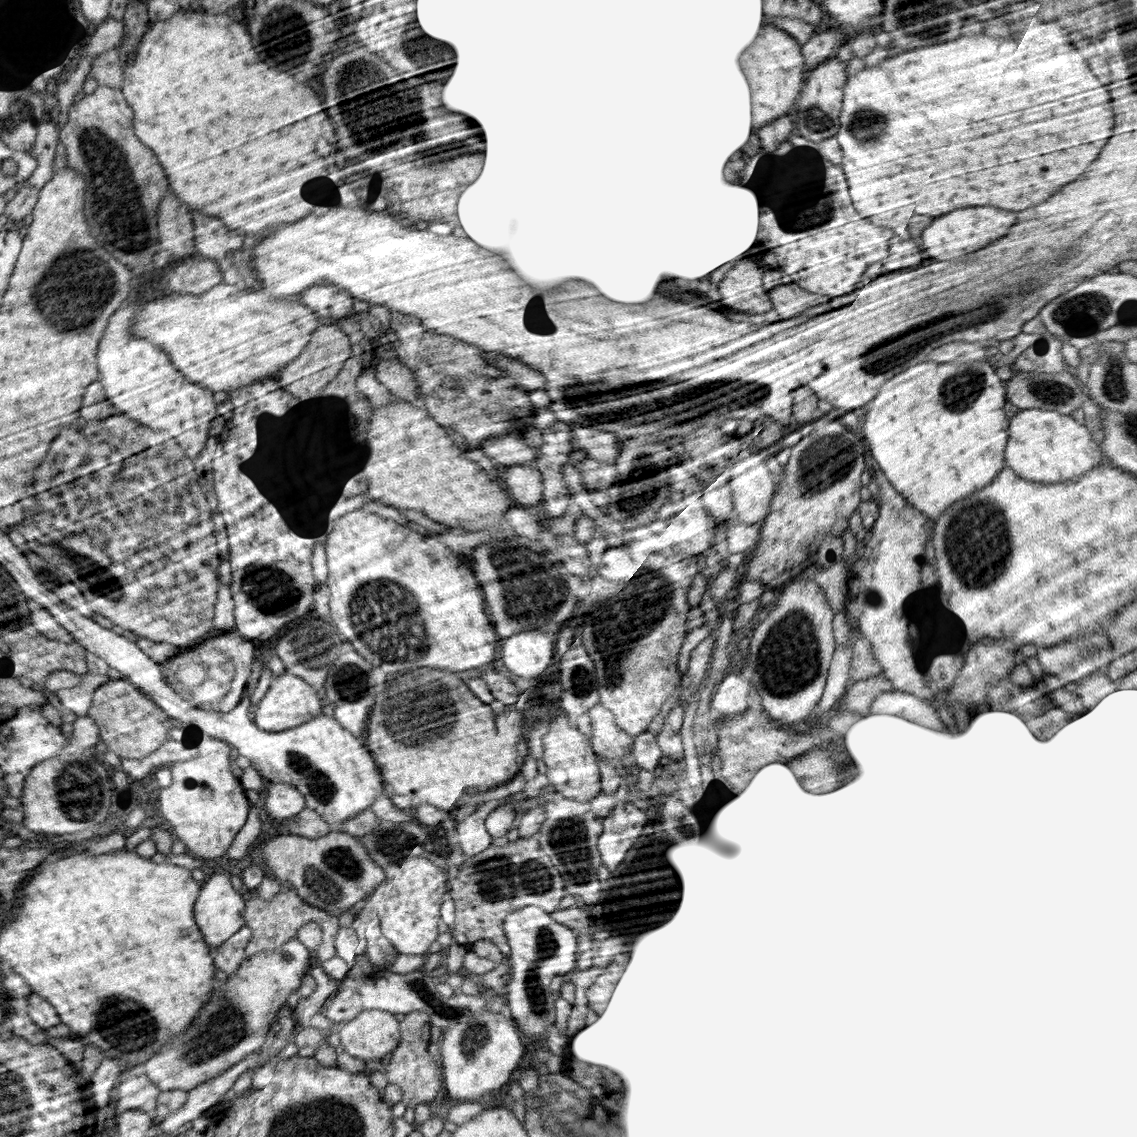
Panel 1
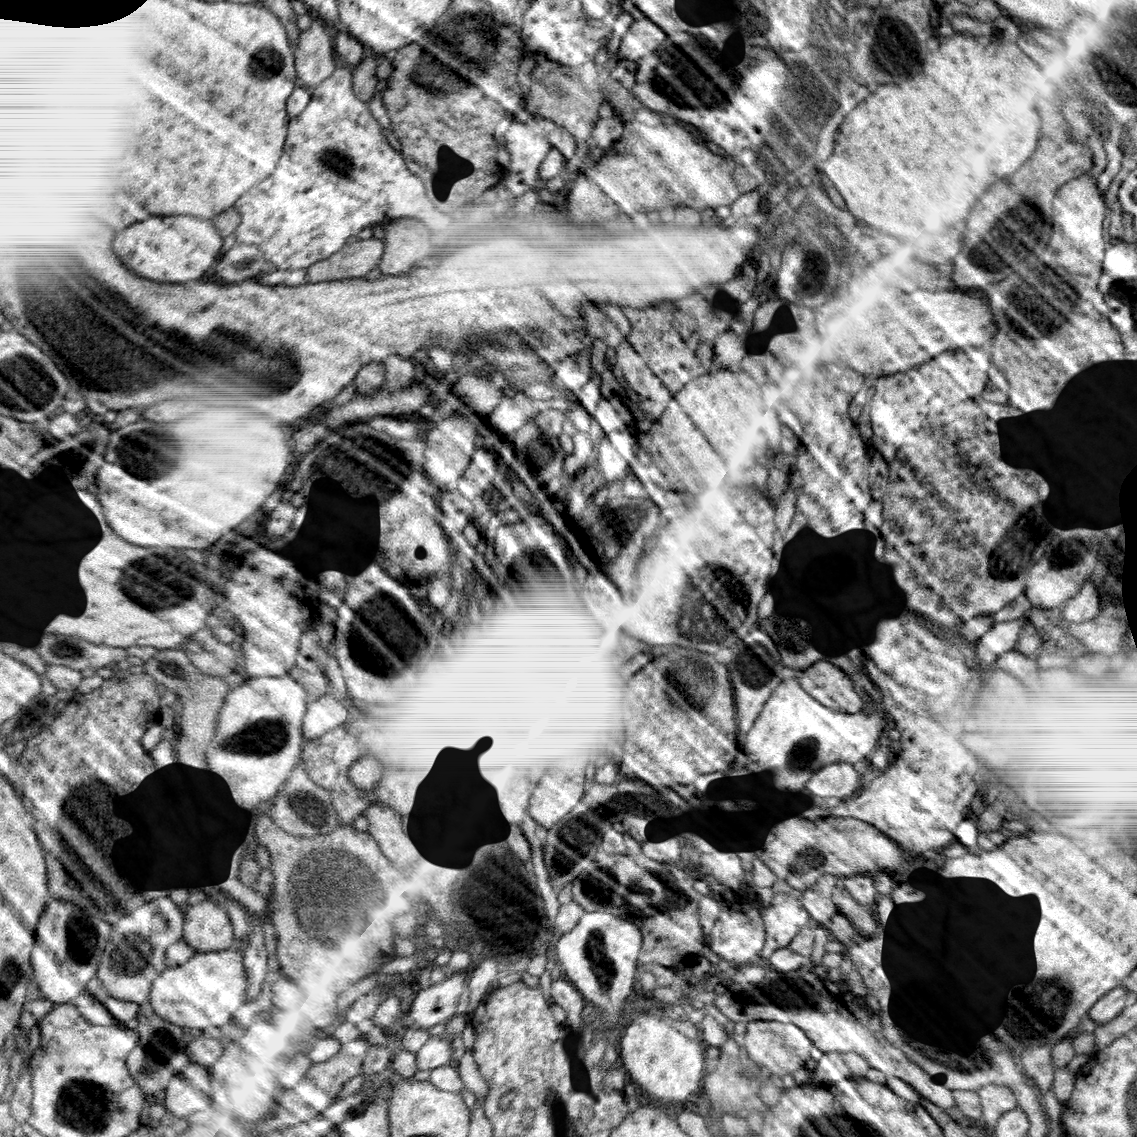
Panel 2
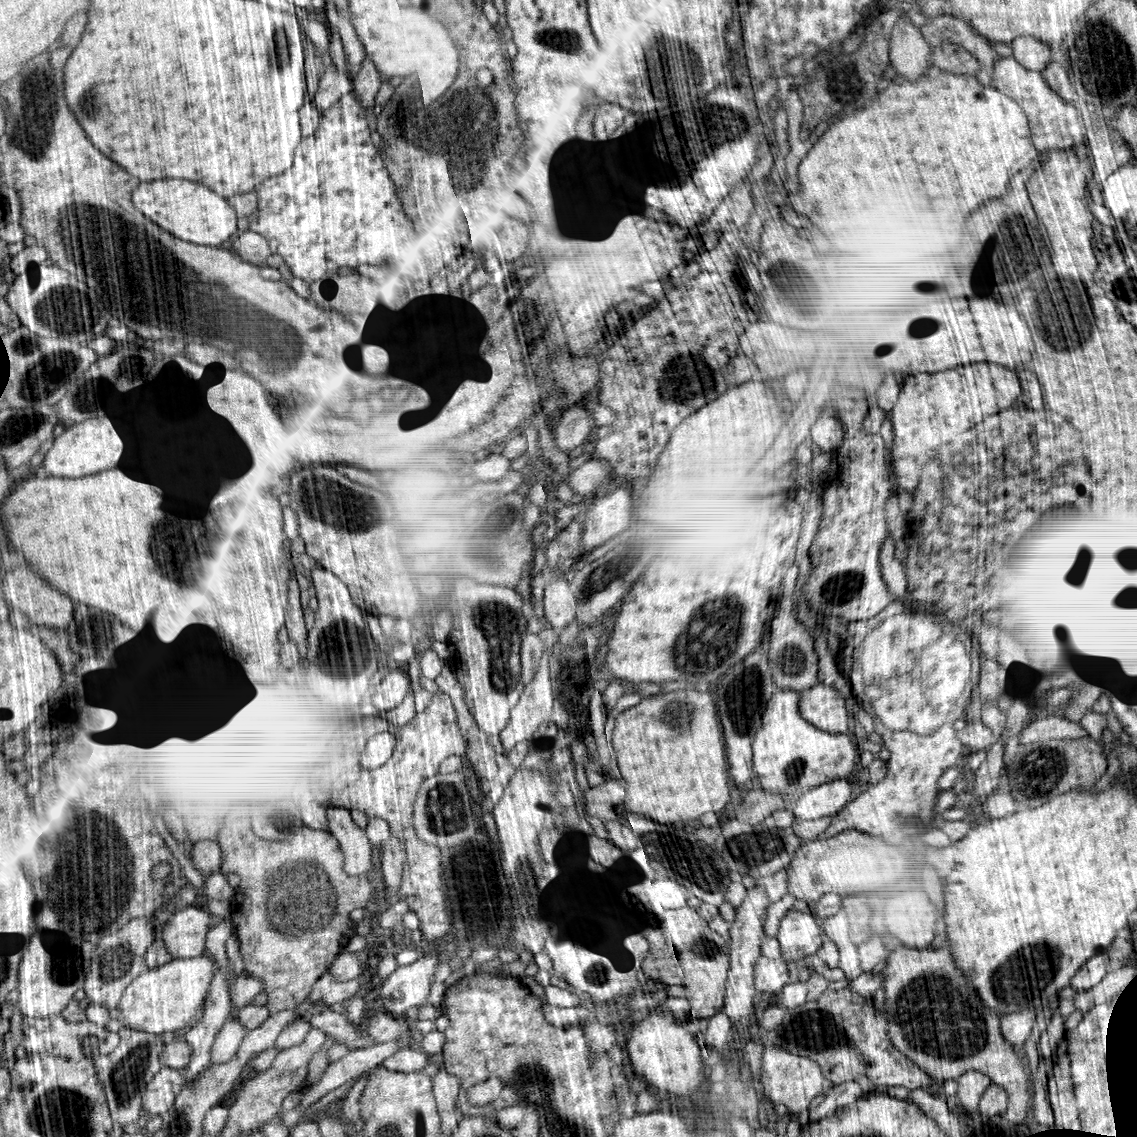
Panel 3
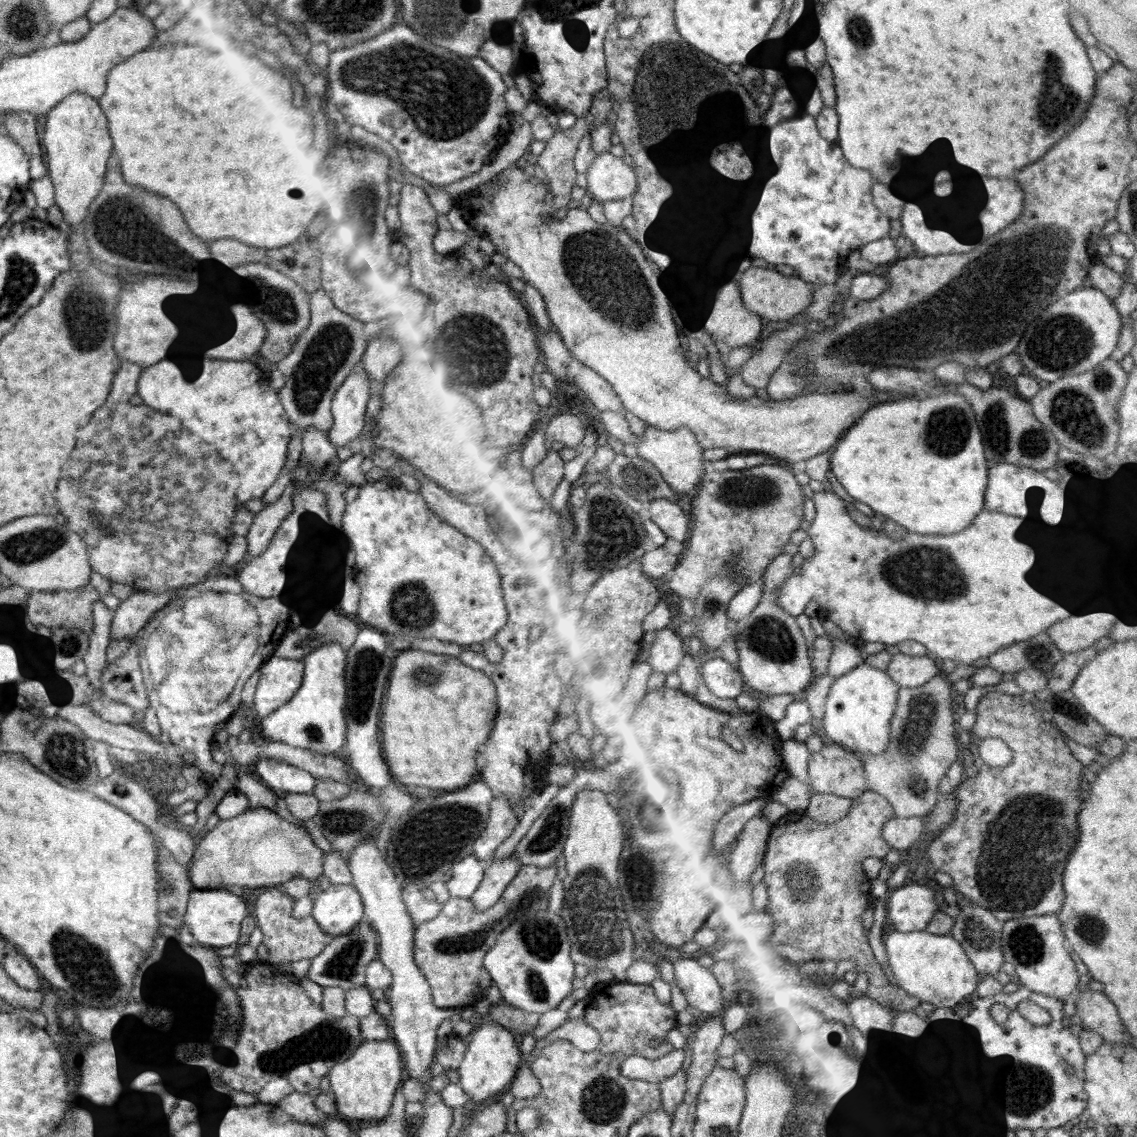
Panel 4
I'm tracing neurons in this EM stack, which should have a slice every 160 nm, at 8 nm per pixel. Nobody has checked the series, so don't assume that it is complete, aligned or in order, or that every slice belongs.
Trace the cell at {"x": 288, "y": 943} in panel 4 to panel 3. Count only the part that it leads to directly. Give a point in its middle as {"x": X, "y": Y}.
{"x": 855, "y": 908}

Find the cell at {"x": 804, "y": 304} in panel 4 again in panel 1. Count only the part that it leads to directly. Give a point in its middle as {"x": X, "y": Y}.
{"x": 791, "y": 302}

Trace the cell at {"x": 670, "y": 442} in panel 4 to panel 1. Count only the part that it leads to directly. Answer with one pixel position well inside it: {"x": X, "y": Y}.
{"x": 755, "y": 491}

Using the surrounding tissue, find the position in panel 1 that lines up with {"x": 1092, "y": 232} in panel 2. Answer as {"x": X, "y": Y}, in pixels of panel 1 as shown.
{"x": 42, "y": 215}

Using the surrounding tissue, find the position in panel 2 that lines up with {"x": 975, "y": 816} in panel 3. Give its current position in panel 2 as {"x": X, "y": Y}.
{"x": 999, "y": 826}

